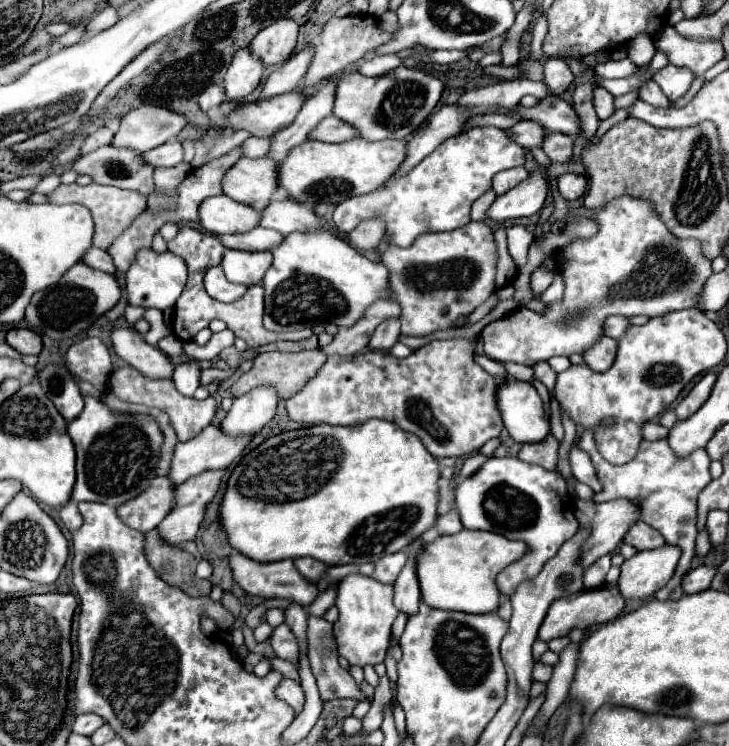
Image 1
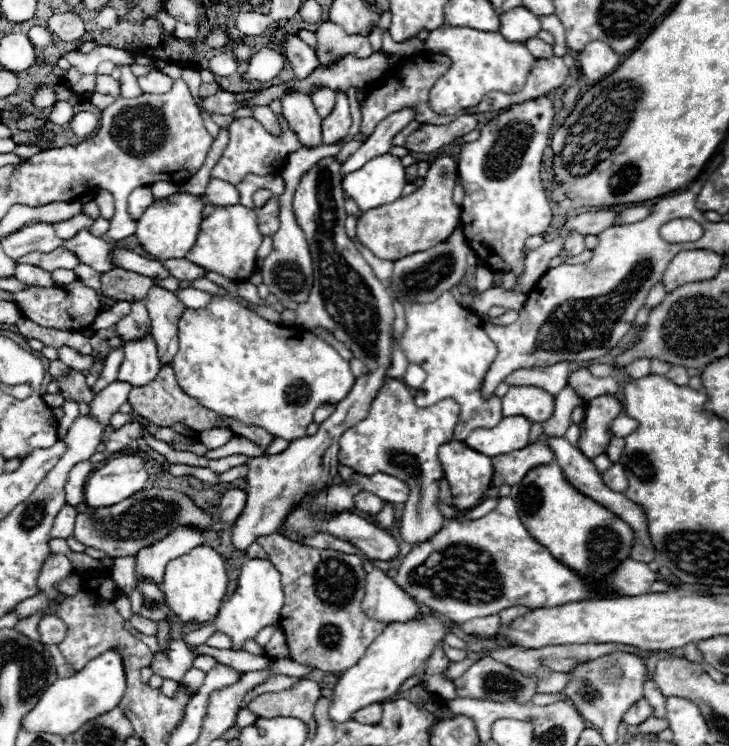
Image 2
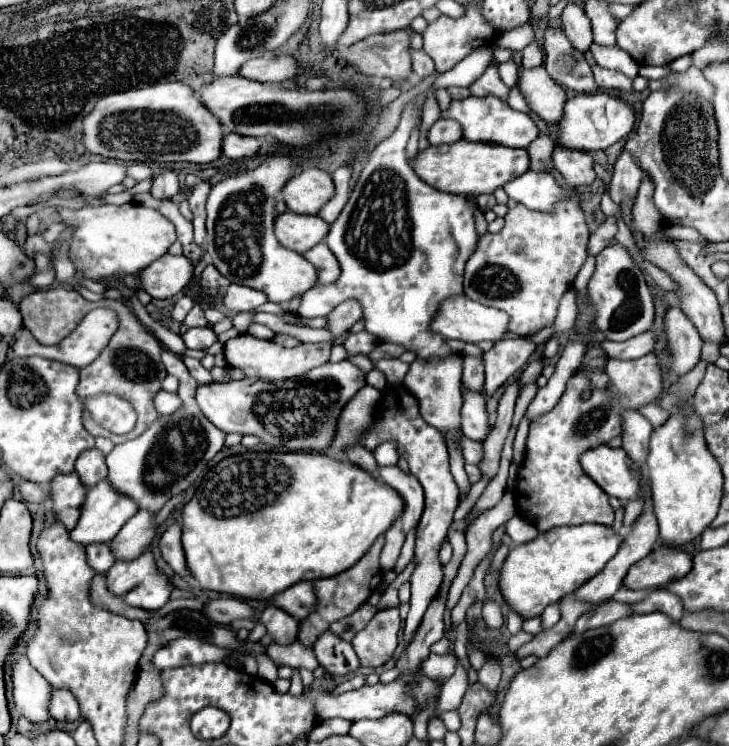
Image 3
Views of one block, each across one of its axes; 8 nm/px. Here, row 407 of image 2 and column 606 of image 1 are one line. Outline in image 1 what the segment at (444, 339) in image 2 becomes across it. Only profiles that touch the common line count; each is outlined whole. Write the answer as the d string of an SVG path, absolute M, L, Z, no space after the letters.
M592 428L582 432L582 436L578 438L578 446L590 454L598 480L604 486L602 492L594 496L596 502L608 502L608 500L618 500L618 498L626 498L634 502L638 506L638 516L642 522L656 528L666 538L666 544L680 546L682 556L680 556L674 576L664 586L664 590L656 592L658 600L678 600L684 594L682 576L690 570L692 558L696 556L696 534L698 534L696 532L696 498L704 490L704 486L708 486L708 482L712 480L708 472L708 466L710 466L708 454L704 450L694 450L692 454L680 458L668 446L666 438L660 438L654 442L642 440L634 460L622 466L616 466L604 460L602 454L598 452L596 432Z

